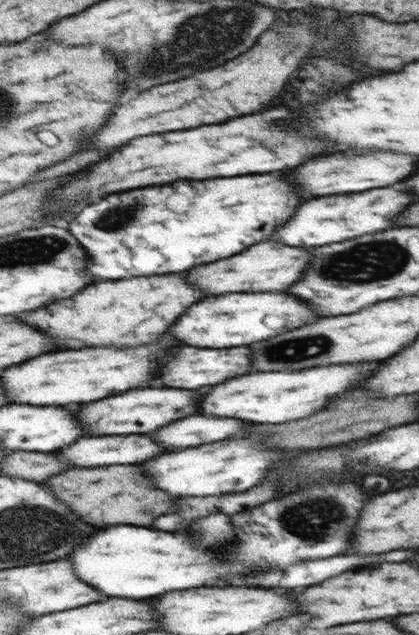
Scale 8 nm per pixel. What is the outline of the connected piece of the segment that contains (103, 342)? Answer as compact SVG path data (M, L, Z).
M152 275L152 277L130 277L128 281L104 281L88 285L88 289L82 289L76 293L76 297L68 297L62 301L54 301L42 309L36 309L36 313L22 313L18 315L18 321L26 321L26 325L34 325L36 329L42 329L42 333L48 333L54 343L60 349L70 349L70 341L80 341L80 347L140 347L154 343L166 329L192 305L198 303L204 295L192 287L178 275Z

